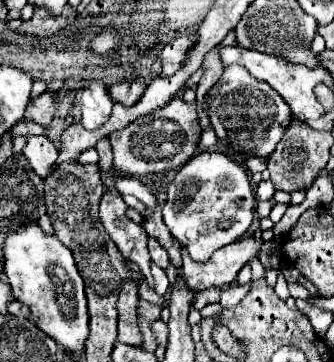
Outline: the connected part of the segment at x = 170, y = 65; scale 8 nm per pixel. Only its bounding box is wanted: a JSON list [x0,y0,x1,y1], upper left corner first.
[160,36,194,76]

